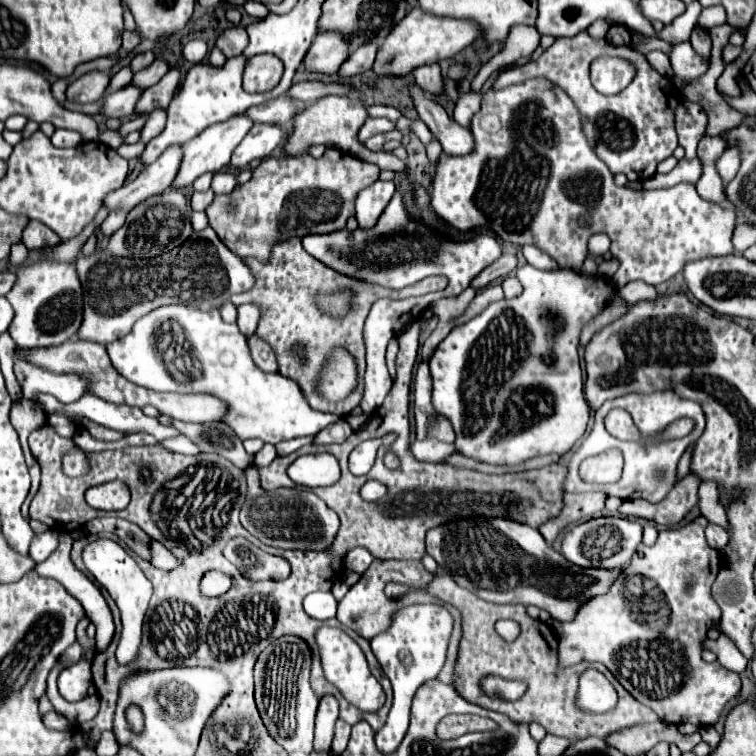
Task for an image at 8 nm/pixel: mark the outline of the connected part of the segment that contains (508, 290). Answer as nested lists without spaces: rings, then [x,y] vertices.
[[[511,274],[509,278],[505,278],[501,286],[503,286],[503,290],[505,290],[505,298],[515,298],[515,296],[519,296],[519,294],[523,292],[519,280],[517,280],[513,274]]]

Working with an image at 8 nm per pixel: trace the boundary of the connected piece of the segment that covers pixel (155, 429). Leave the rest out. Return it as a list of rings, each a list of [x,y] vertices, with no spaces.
[[[43,394],[43,396],[37,396],[37,398],[35,398],[35,404],[37,404],[41,410],[45,410],[45,414],[61,414],[61,416],[77,416],[77,414],[79,414],[79,416],[85,416],[85,418],[93,420],[95,424],[107,426],[107,428],[117,430],[117,432],[125,432],[125,434],[129,434],[129,432],[147,432],[147,434],[155,436],[159,442],[165,440],[165,438],[177,436],[177,430],[175,430],[175,428],[167,428],[167,426],[159,424],[157,418],[145,416],[145,414],[141,412],[141,408],[133,408],[133,406],[125,406],[125,404],[121,404],[121,406],[119,406],[119,404],[109,404],[109,402],[105,402],[105,400],[97,398],[97,396],[83,396],[83,398],[75,400],[75,404],[63,404],[63,402],[55,400],[55,396]]]

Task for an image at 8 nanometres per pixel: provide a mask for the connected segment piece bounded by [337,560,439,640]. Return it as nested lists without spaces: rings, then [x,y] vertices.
[[[377,560],[369,566],[369,570],[361,576],[361,580],[339,602],[337,620],[347,626],[357,624],[357,632],[363,638],[371,640],[373,636],[383,632],[383,628],[387,628],[387,624],[391,624],[391,614],[395,614],[399,608],[405,608],[411,604],[439,604],[437,598],[423,594],[423,592],[411,592],[411,594],[403,596],[401,600],[387,600],[383,594],[385,584],[387,582],[401,582],[401,584],[411,584],[413,588],[423,588],[431,582],[431,578],[433,576],[423,568],[423,564],[415,562],[415,560]]]

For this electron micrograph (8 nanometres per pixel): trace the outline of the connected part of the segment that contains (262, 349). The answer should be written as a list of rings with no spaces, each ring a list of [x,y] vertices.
[[[251,340],[255,342],[255,346],[251,346],[251,356],[253,356],[253,362],[265,370],[265,372],[273,372],[277,370],[277,362],[275,362],[275,354],[271,348],[267,348],[267,344],[263,340]]]

